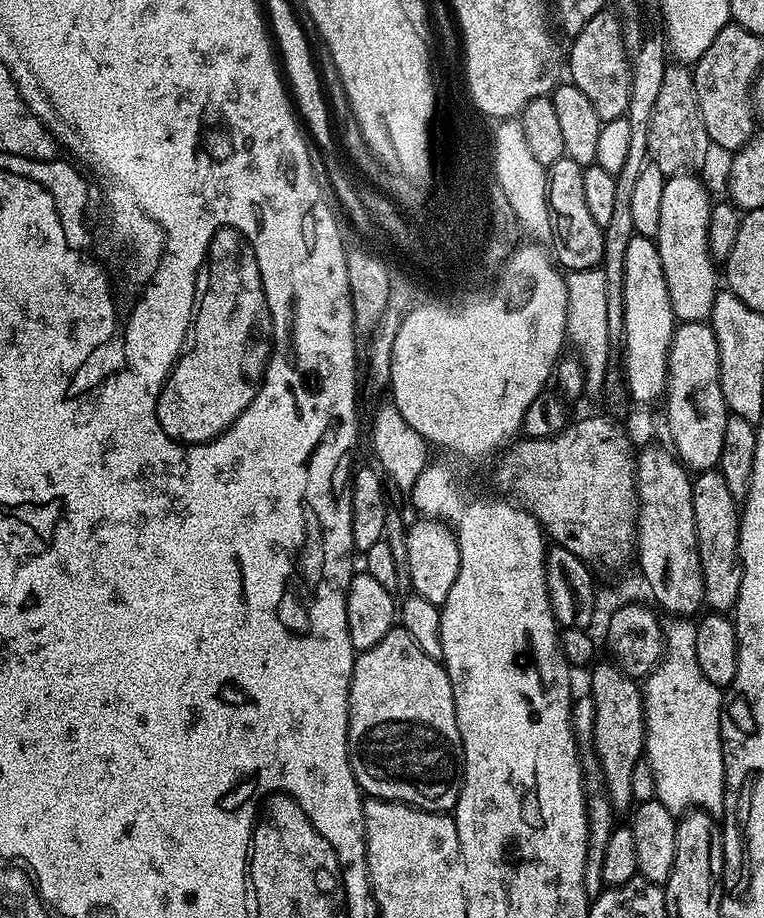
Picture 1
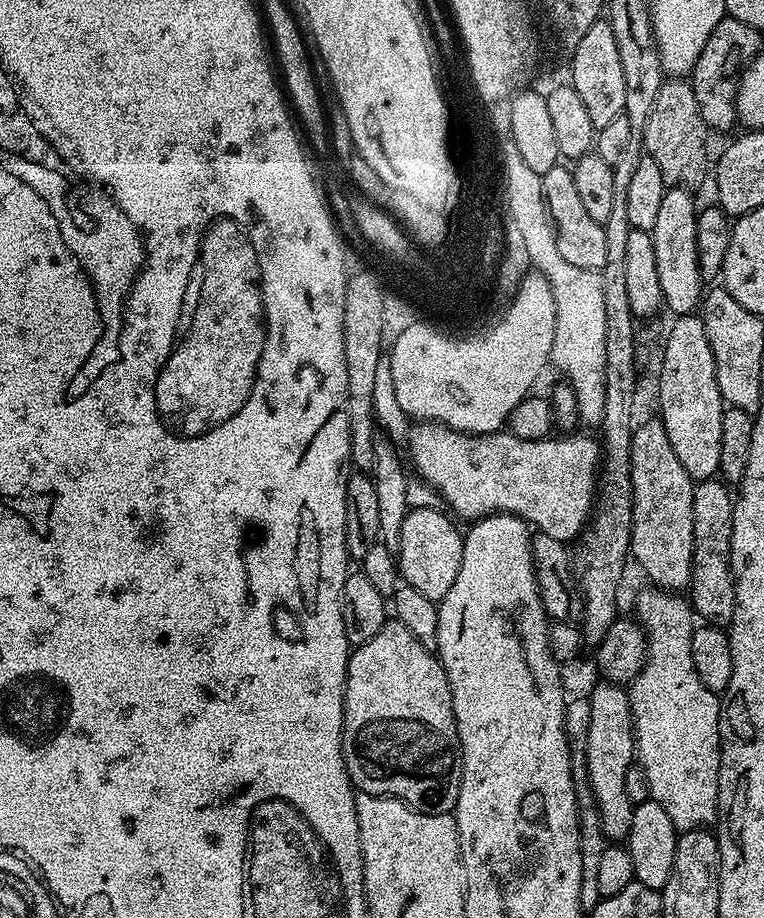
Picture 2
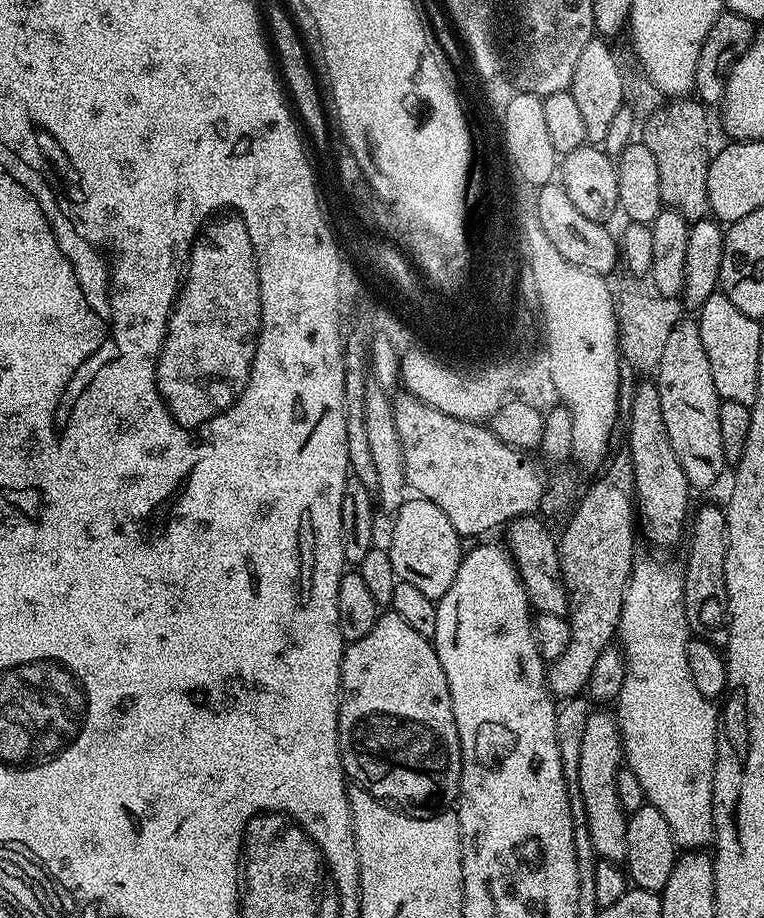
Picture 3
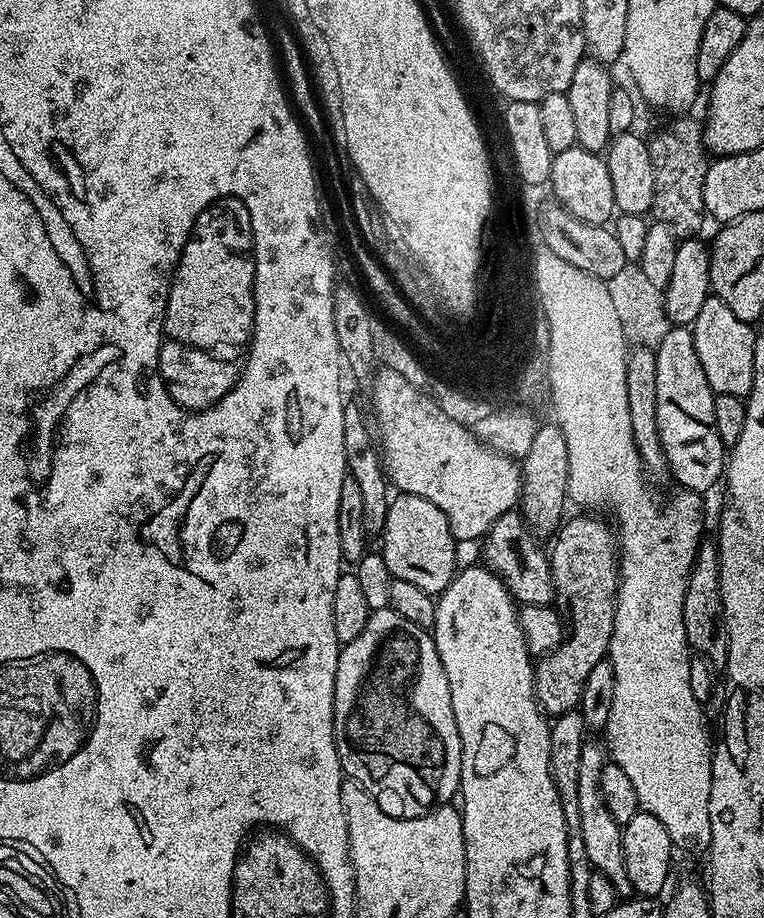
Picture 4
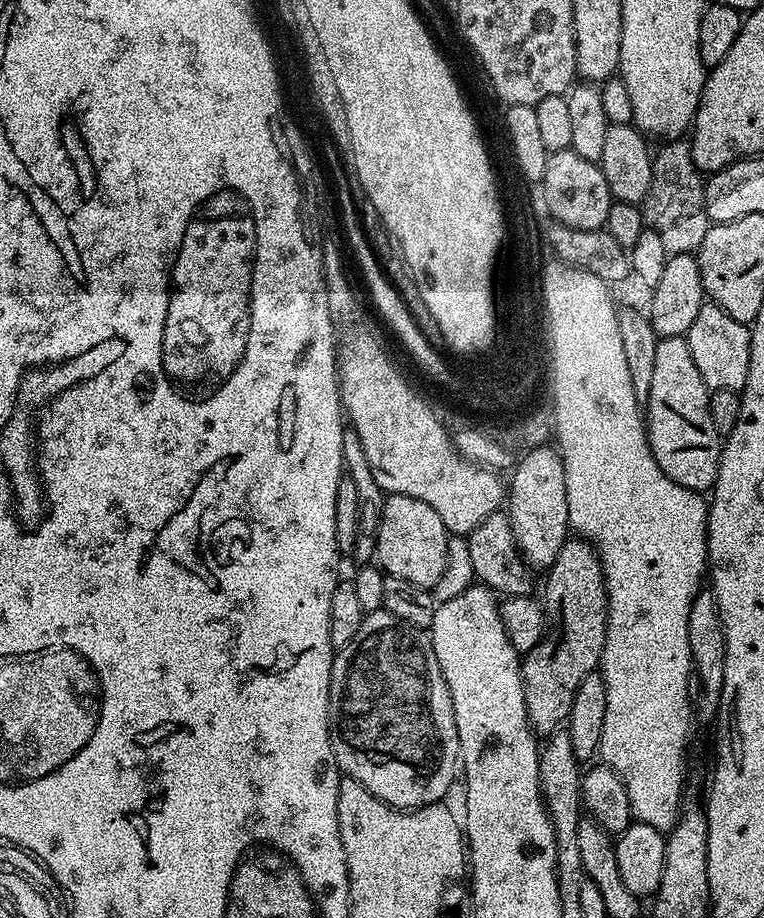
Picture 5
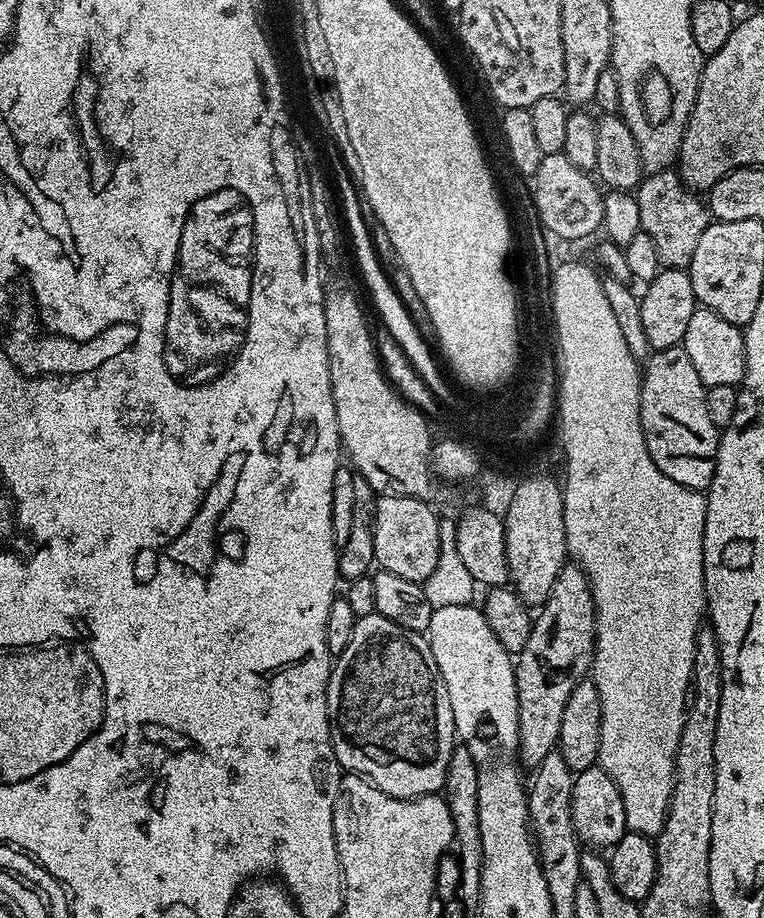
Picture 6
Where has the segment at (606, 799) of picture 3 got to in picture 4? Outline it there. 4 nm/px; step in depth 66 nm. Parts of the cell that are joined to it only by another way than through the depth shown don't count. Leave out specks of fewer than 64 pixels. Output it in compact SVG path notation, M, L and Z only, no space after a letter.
M592 738L585 739L582 759L578 762L578 826L582 826L582 843L586 846L588 863L608 879L617 897L628 898L633 895L633 890L630 878L626 878L626 866L622 854L622 825L610 814L600 793L600 772L605 763L605 745L595 744Z

